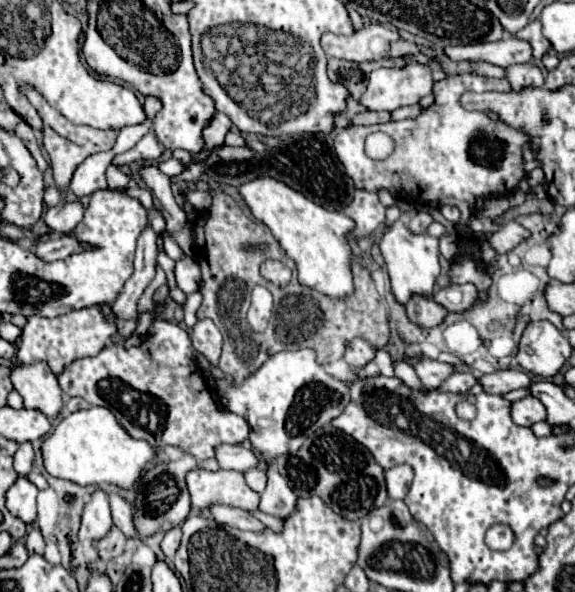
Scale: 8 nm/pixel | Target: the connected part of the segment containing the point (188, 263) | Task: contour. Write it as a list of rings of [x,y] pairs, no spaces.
[[[184,255],[182,259],[176,261],[176,267],[174,267],[174,275],[176,275],[176,283],[178,287],[190,295],[198,289],[198,283],[200,283],[200,269],[198,269],[198,263],[196,259]]]

